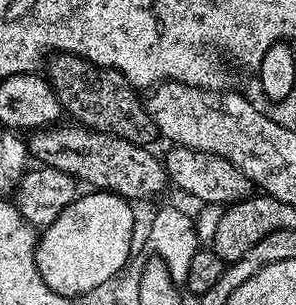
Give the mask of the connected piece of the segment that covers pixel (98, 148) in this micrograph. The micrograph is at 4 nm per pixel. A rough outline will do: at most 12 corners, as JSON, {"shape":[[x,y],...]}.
{"shape":[[45,126],[29,155],[129,200],[169,189],[149,147],[90,130]]}

